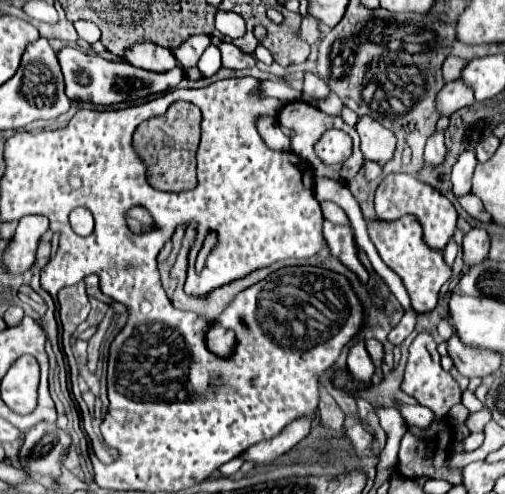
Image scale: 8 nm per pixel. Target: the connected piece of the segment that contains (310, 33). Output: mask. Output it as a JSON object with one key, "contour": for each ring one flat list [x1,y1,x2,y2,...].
{"contour":[[313,16,303,18,301,22,301,38,305,38,309,44,319,40,319,30,317,30,317,20]]}

